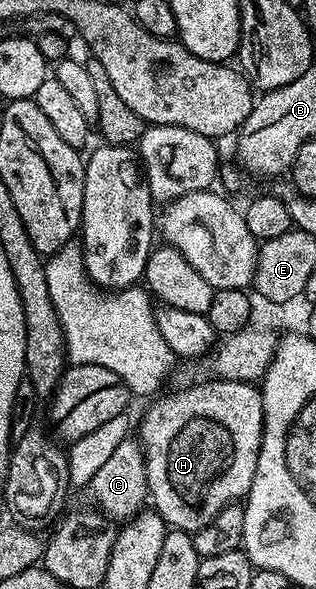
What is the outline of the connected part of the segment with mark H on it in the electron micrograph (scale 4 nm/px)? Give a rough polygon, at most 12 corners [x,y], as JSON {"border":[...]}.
{"border":[[254,383],[152,404],[148,499],[173,530],[245,500],[264,425]]}

